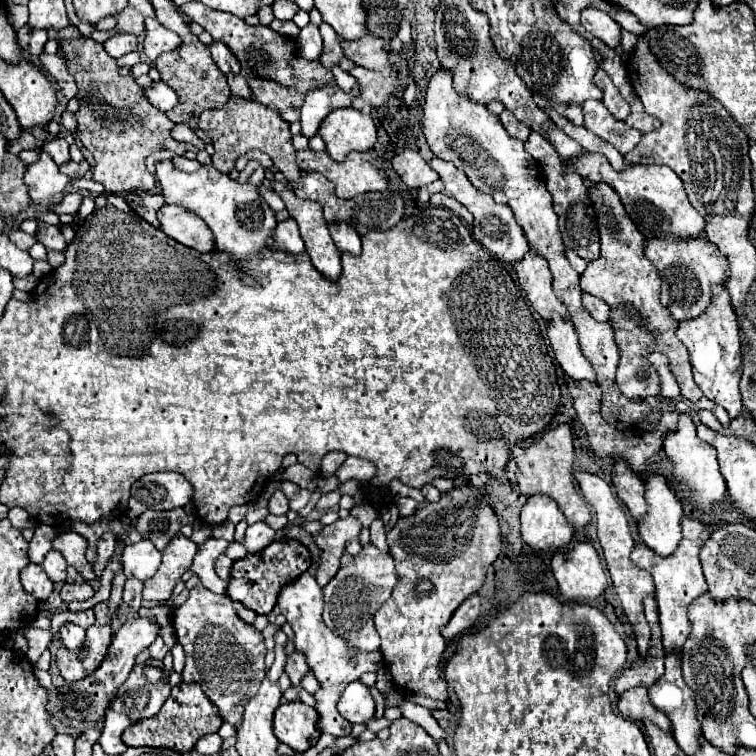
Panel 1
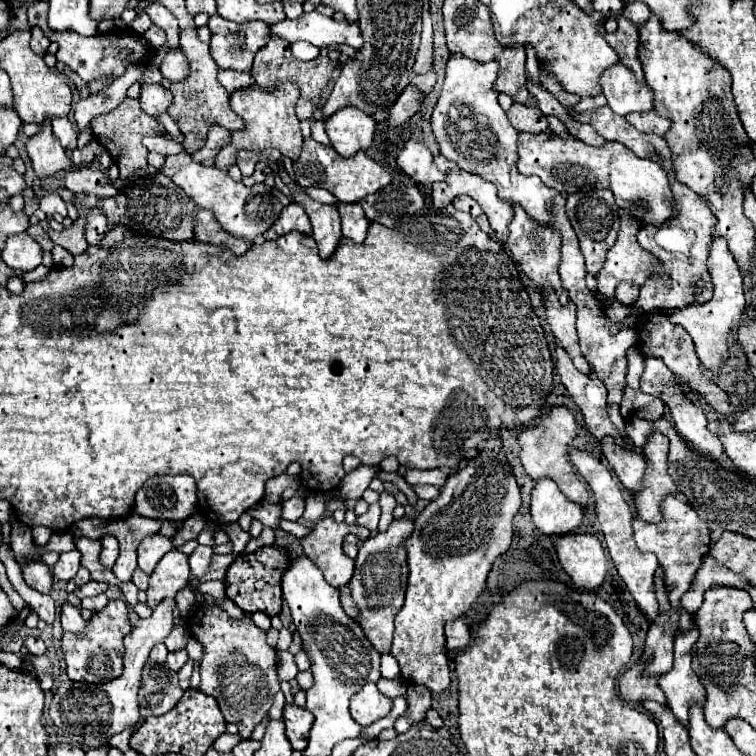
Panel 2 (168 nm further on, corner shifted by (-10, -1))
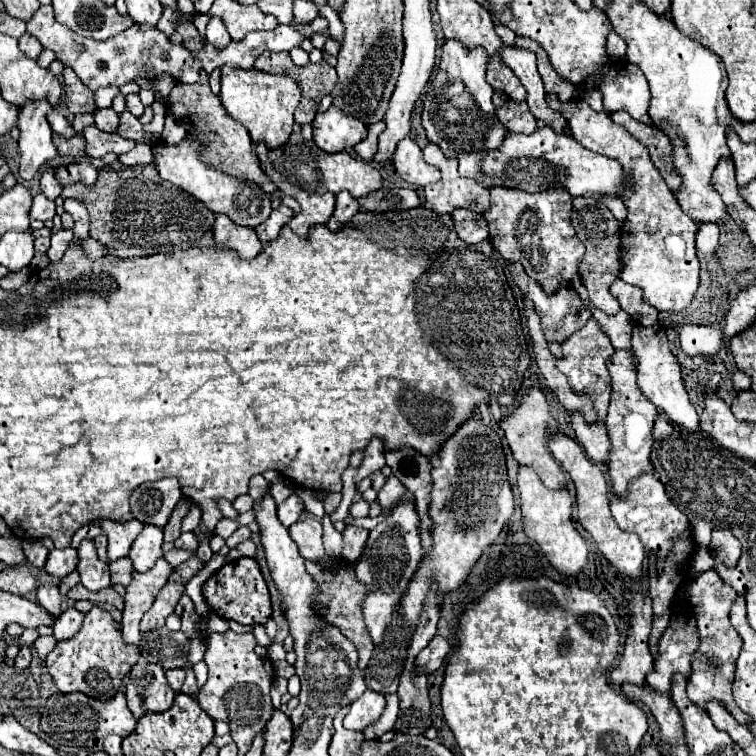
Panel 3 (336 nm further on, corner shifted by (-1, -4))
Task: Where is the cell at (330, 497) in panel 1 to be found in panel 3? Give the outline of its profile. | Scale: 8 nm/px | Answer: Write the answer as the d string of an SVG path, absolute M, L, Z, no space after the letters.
M378 437L372 438L370 444L366 446L366 450L364 450L364 460L362 460L362 464L360 464L360 468L358 468L358 476L356 476L356 482L360 482L362 478L366 478L366 476L370 476L372 472L376 472L376 470L382 470L384 468L384 442L382 442Z

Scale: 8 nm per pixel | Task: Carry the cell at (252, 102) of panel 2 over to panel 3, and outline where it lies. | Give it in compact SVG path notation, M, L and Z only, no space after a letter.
M224 66L220 98L228 114L248 128L254 142L262 140L272 150L282 146L290 138L294 124L294 110L300 102L300 90L292 78L260 72L256 68L242 70Z

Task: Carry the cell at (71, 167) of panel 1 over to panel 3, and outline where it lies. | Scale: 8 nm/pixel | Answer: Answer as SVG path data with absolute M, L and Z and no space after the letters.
M78 136L60 138L56 148L58 148L60 156L72 156L72 158L84 156L84 138L78 138Z

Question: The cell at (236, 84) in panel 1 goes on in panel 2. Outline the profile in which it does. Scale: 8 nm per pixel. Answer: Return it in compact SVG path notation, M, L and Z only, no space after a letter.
M221 71L221 73L219 73L219 81L223 83L223 87L225 87L229 93L253 85L253 79L251 79L249 73L237 73L237 71Z

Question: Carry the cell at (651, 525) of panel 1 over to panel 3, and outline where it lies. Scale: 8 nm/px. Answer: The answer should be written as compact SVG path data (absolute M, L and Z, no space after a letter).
M616 350L616 354L612 354L606 360L606 368L611 377L612 389L608 416L606 416L606 428L610 432L610 462L606 462L606 466L608 466L610 478L612 478L612 484L614 484L614 492L618 496L622 496L622 494L626 494L628 482L632 478L652 470L652 466L650 466L652 426L654 426L654 418L656 418L658 410L638 390L637 373L632 354L628 354L626 350Z

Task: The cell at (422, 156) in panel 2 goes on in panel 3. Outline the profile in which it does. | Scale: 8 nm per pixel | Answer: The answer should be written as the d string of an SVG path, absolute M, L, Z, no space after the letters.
M404 138L394 154L394 168L396 172L414 186L428 186L432 182L440 180L440 170L426 164L422 158L420 146L412 138Z

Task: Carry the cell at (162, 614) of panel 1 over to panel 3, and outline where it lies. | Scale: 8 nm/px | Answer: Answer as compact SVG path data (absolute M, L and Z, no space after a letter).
M84 540L80 544L78 556L80 556L80 562L78 562L80 582L88 590L96 592L96 590L108 588L112 584L110 582L110 572L108 572L108 562L102 562L96 556L96 548L94 548L94 542L92 540Z

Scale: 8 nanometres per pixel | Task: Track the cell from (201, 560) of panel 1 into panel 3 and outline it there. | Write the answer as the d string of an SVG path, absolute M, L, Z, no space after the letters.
M172 548L170 552L164 552L164 560L166 562L170 562L170 566L178 566L178 564L182 564L182 562L186 562L190 558L190 554L186 552L186 550L178 550L178 548Z

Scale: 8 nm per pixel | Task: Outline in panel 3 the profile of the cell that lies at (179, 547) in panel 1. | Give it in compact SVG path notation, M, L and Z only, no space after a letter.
M160 558L150 570L146 572L132 572L132 582L126 586L124 594L124 610L122 610L122 636L128 644L140 642L140 620L146 610L154 604L160 588L168 582L172 568L170 564Z

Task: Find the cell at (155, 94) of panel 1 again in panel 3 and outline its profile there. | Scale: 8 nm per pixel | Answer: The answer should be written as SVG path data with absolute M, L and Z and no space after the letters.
M128 94L128 96L126 96L126 108L128 108L128 112L132 112L134 116L142 116L142 112L144 112L144 104L140 102L138 94Z

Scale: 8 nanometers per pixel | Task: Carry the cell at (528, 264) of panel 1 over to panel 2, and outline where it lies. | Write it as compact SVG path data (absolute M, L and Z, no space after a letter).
M513 205L513 209L515 209L515 217L513 217L513 221L511 221L511 233L509 233L509 239L507 239L505 247L513 253L513 257L517 259L517 263L523 267L525 275L527 275L539 289L541 289L545 283L549 283L549 285L555 289L559 301L561 301L561 303L569 303L567 291L563 289L563 285L561 285L561 281L559 281L559 271L557 271L559 259L561 259L561 251L559 251L559 247L561 247L561 235L559 235L559 231L553 231L553 229L549 229L549 227L537 225L535 221L529 219L529 215L527 215L519 205Z

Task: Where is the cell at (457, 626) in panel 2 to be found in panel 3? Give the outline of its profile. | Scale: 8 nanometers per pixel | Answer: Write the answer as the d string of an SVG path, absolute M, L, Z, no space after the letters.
M434 636L434 640L418 654L416 672L424 672L424 674L436 672L442 666L448 652L450 652L448 640L442 638L442 636Z

